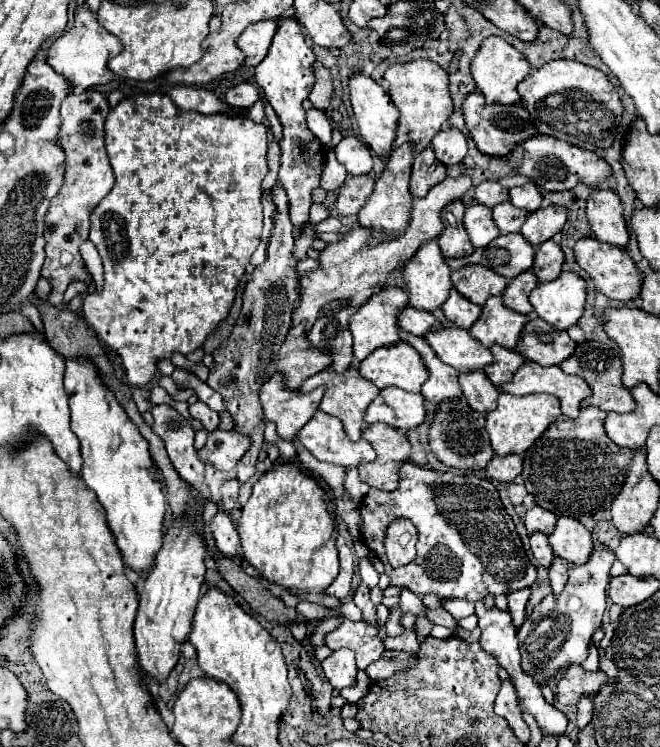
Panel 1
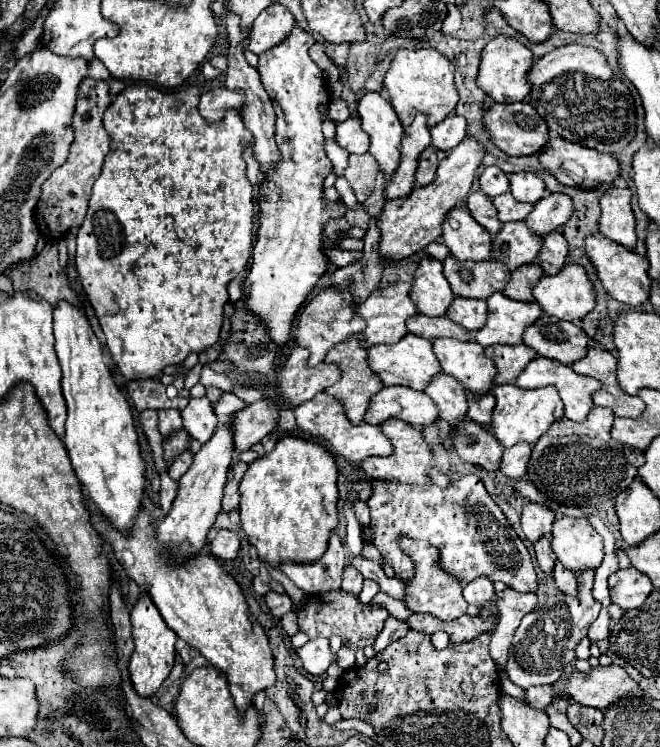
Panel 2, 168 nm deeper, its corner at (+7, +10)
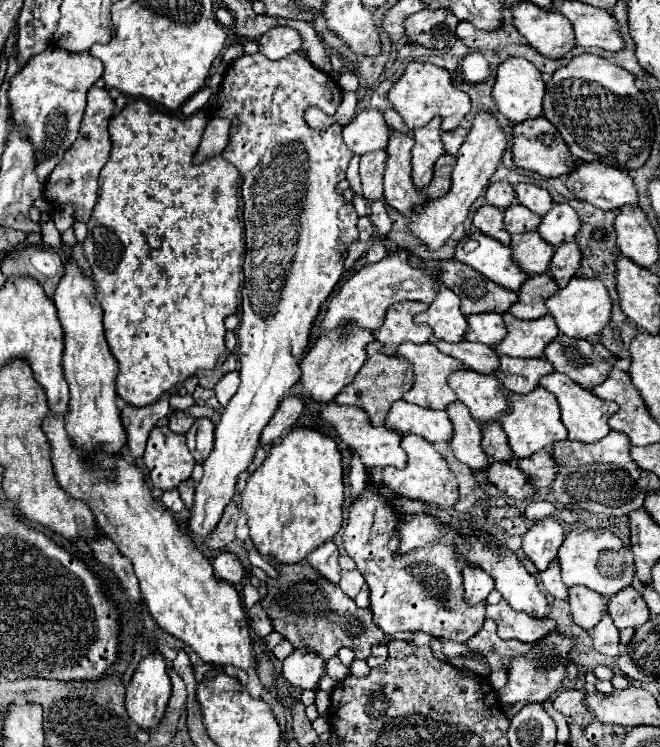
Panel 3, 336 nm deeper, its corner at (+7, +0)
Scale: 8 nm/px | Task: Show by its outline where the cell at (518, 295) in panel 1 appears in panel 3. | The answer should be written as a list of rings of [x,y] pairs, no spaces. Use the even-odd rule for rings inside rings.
[[[535,274],[535,276],[529,276],[517,296],[519,300],[509,308],[509,312],[515,316],[515,318],[521,318],[521,320],[535,320],[535,318],[541,318],[543,314],[547,314],[547,308],[545,308],[545,300],[549,296],[553,296],[553,292],[559,290],[557,284],[553,282],[553,278],[549,274]]]

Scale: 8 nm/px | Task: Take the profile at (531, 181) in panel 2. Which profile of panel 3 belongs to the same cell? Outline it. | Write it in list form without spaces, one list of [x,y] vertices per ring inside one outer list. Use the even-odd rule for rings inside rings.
[[[517,184],[515,196],[523,206],[527,206],[531,212],[535,212],[539,216],[545,216],[549,212],[549,208],[553,206],[549,192],[535,184]]]

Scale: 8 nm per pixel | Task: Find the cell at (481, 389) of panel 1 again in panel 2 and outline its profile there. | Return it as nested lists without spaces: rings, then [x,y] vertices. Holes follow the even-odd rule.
[[[467,392],[467,400],[469,400],[467,418],[477,422],[477,424],[481,424],[483,428],[491,426],[491,410],[495,408],[495,398],[491,394],[475,396],[475,394]]]

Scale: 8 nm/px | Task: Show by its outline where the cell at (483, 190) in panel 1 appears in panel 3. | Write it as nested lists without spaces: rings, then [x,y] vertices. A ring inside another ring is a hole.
[[[491,182],[487,186],[487,194],[485,194],[487,204],[495,206],[495,208],[509,208],[515,200],[515,192],[513,186],[509,182]]]

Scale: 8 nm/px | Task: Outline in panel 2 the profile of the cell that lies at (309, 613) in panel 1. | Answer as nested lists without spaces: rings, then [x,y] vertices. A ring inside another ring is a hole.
[[[267,592],[267,594],[263,596],[263,600],[265,600],[265,604],[267,604],[269,612],[271,612],[275,618],[281,618],[283,614],[291,612],[291,608],[293,608],[293,602],[291,602],[291,598],[289,598],[287,594]]]

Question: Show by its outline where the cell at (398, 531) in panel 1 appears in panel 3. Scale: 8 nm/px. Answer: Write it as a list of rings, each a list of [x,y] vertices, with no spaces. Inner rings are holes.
[[[383,488],[365,490],[363,496],[351,504],[343,544],[347,554],[355,560],[357,570],[365,576],[371,590],[371,612],[375,624],[387,632],[427,632],[431,636],[467,642],[485,620],[485,604],[469,608],[463,600],[463,576],[455,554],[447,546],[419,548],[407,556],[397,556],[397,540],[391,536],[397,512],[389,504],[391,492]]]

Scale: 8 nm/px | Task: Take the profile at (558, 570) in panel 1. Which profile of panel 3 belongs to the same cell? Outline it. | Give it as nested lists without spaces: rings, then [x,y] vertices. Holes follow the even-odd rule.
[[[569,588],[569,604],[575,624],[585,630],[593,628],[605,612],[605,598],[589,588]]]

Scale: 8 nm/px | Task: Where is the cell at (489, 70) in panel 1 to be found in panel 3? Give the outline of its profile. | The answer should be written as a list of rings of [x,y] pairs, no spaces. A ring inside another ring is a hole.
[[[507,58],[497,68],[497,78],[493,86],[493,102],[497,110],[511,122],[525,122],[529,118],[537,118],[541,114],[541,102],[545,96],[545,82],[541,72],[525,58]]]

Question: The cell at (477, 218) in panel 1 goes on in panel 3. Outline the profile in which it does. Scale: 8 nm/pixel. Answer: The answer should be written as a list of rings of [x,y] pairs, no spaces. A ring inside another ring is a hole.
[[[481,206],[473,216],[473,226],[479,232],[499,240],[501,244],[509,244],[509,240],[511,240],[507,230],[503,228],[503,210],[499,210],[495,206]]]

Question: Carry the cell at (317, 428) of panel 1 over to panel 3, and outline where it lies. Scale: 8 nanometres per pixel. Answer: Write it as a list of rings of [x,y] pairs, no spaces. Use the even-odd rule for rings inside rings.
[[[329,402],[323,410],[321,410],[321,418],[333,426],[337,438],[347,446],[347,450],[353,454],[353,456],[359,456],[359,460],[363,462],[365,468],[385,468],[385,466],[395,466],[395,468],[403,468],[405,466],[405,452],[403,448],[399,446],[401,442],[401,436],[393,430],[387,430],[383,426],[375,428],[369,424],[367,420],[367,414],[361,410],[361,408],[355,408],[355,406],[341,406],[341,404],[335,404],[335,402]]]

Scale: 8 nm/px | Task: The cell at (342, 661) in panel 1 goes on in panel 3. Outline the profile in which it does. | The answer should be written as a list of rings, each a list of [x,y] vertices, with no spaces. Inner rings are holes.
[[[295,648],[291,656],[283,660],[283,676],[299,688],[317,688],[319,680],[325,672],[325,660],[315,656],[315,652],[307,652],[305,648]]]

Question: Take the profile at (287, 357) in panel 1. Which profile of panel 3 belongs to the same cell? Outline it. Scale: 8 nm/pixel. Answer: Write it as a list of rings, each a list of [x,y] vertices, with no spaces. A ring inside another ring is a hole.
[[[399,250],[381,262],[367,264],[359,272],[355,272],[349,280],[345,280],[337,292],[331,296],[329,306],[325,308],[323,320],[319,324],[319,332],[337,330],[341,326],[357,326],[365,330],[375,330],[383,322],[383,316],[389,306],[399,304],[403,300],[421,300],[431,304],[435,298],[435,280],[437,276],[429,276],[407,264],[407,250]]]

